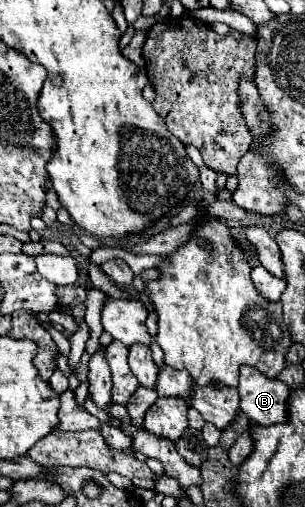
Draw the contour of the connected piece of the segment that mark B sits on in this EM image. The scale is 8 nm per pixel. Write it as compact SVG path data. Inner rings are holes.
M241 366L237 390L241 398L239 408L249 416L251 422L269 426L287 418L289 386L279 378L263 378L259 370Z

